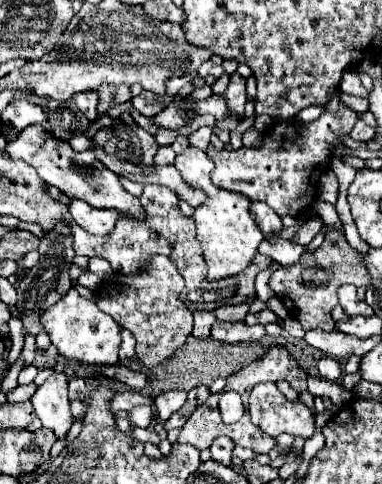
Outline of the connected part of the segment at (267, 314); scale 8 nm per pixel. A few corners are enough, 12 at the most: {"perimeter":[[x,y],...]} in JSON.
{"perimeter":[[270,310],[248,314],[244,322],[269,324],[278,322],[278,316]]}

